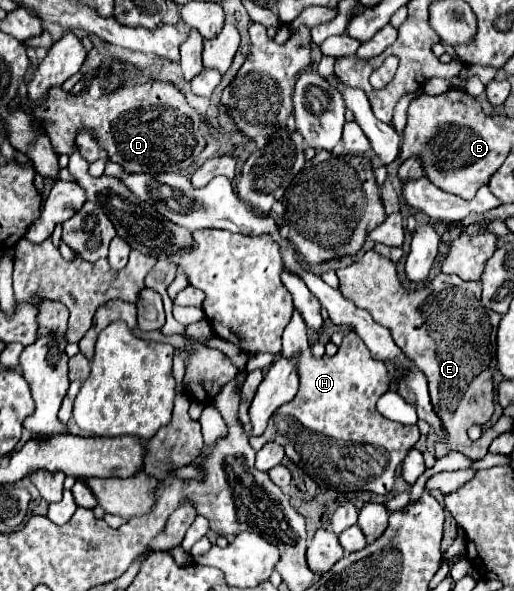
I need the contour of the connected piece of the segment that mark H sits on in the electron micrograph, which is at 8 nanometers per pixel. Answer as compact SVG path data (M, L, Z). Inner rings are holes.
M297 311L283 333L283 355L291 357L295 351L301 353L297 365L301 379L299 393L275 411L263 435L249 439L251 447L261 449L269 441L283 445L285 455L303 467L321 487L339 493L373 491L385 495L393 487L395 470L401 459L405 459L405 451L420 438L417 425L395 425L395 421L375 409L377 399L389 389L391 381L385 365L373 361L355 331L345 335L335 357L315 359L305 343L305 321ZM309 433L325 435L327 441L309 441ZM381 449L385 449L389 461L381 461Z

